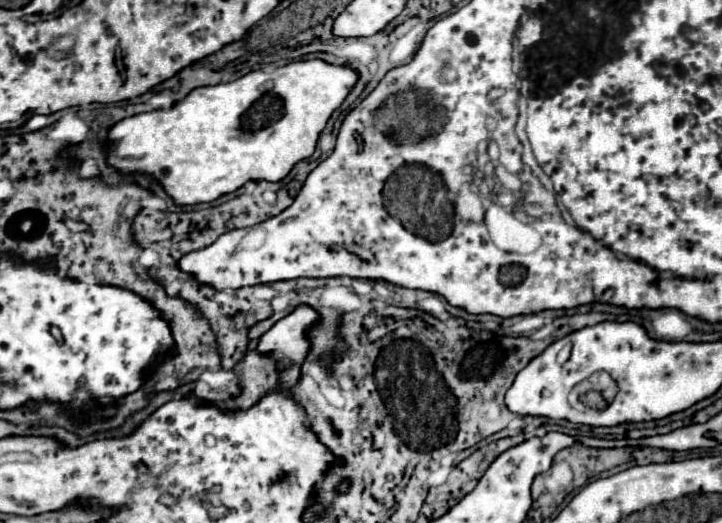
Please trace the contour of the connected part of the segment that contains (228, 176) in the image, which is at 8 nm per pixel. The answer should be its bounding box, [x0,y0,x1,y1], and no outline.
[109,60,359,204]

